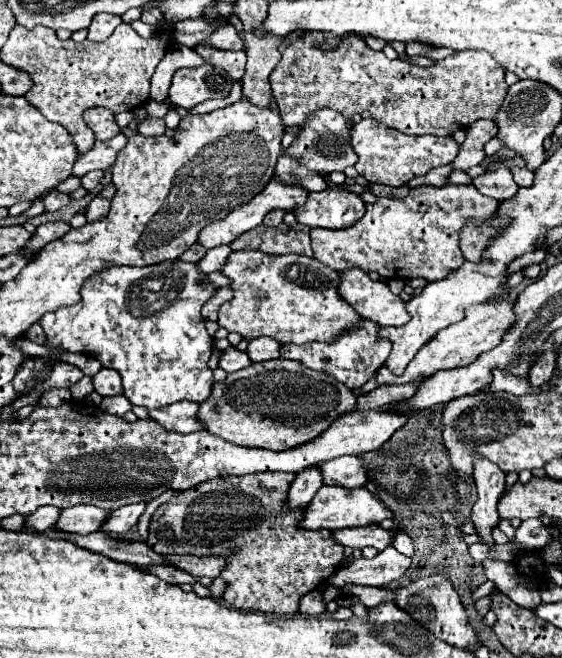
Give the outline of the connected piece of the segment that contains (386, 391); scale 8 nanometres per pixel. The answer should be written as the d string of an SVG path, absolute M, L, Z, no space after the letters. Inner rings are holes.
M419 382L403 384L403 386L377 386L369 394L361 394L357 398L357 410L377 410L383 404L393 404L399 400L405 400L415 394Z

